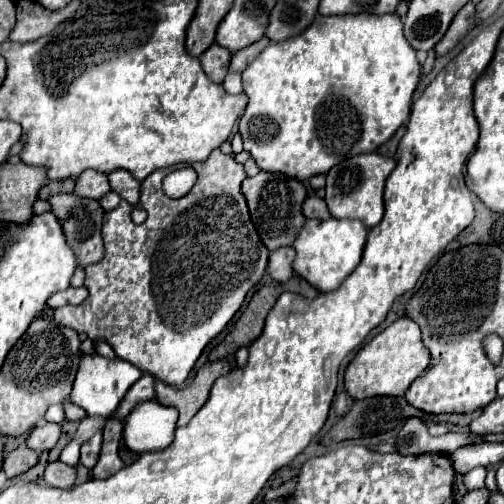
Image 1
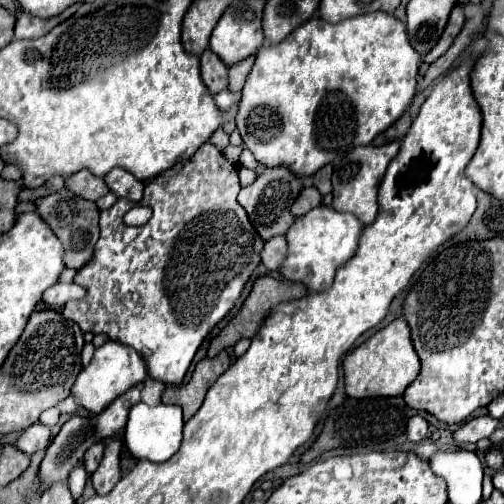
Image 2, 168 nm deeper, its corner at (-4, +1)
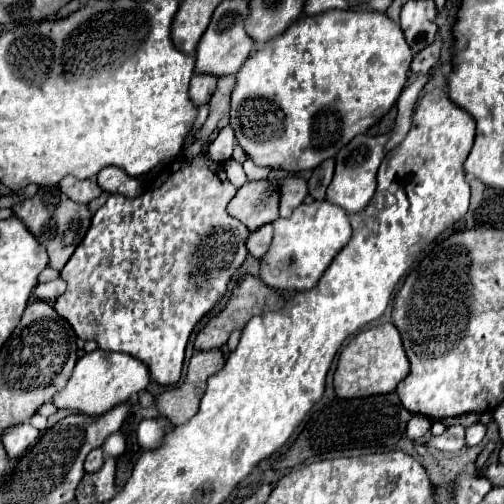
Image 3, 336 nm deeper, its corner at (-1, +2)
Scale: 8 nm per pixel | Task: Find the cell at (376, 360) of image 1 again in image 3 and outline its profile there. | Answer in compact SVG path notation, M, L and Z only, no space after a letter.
M392 322L372 326L354 336L338 358L334 372L334 388L340 398L364 398L374 394L390 394L408 374L410 362L402 346L398 328Z

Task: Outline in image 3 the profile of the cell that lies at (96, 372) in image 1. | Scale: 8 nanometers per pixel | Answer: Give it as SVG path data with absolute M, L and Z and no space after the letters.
M96 348L94 352L88 352L78 360L78 366L74 368L66 388L56 394L54 404L58 408L72 408L88 416L100 416L116 404L134 398L140 390L148 386L148 382L148 366L142 360L124 352L106 352Z

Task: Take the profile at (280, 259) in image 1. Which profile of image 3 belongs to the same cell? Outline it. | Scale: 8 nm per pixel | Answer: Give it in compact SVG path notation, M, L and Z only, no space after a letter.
M266 224L266 226L262 226L262 230L252 232L250 238L248 238L248 242L246 242L248 252L250 252L252 256L256 256L256 258L262 258L262 256L268 252L270 244L272 244L272 236L274 236L272 224Z

